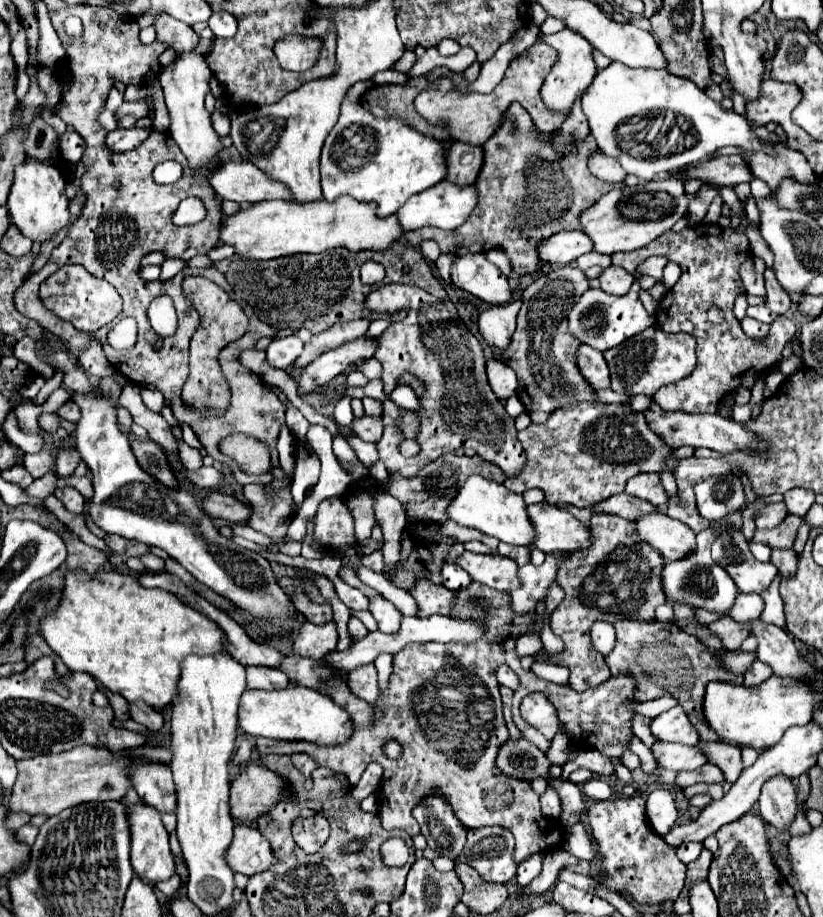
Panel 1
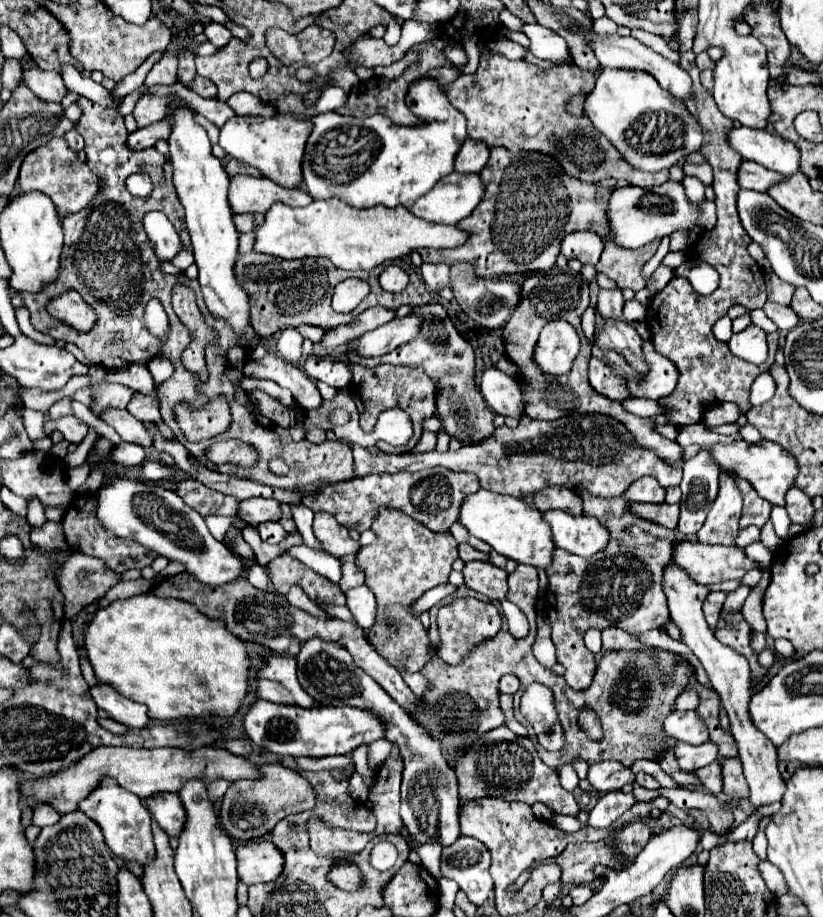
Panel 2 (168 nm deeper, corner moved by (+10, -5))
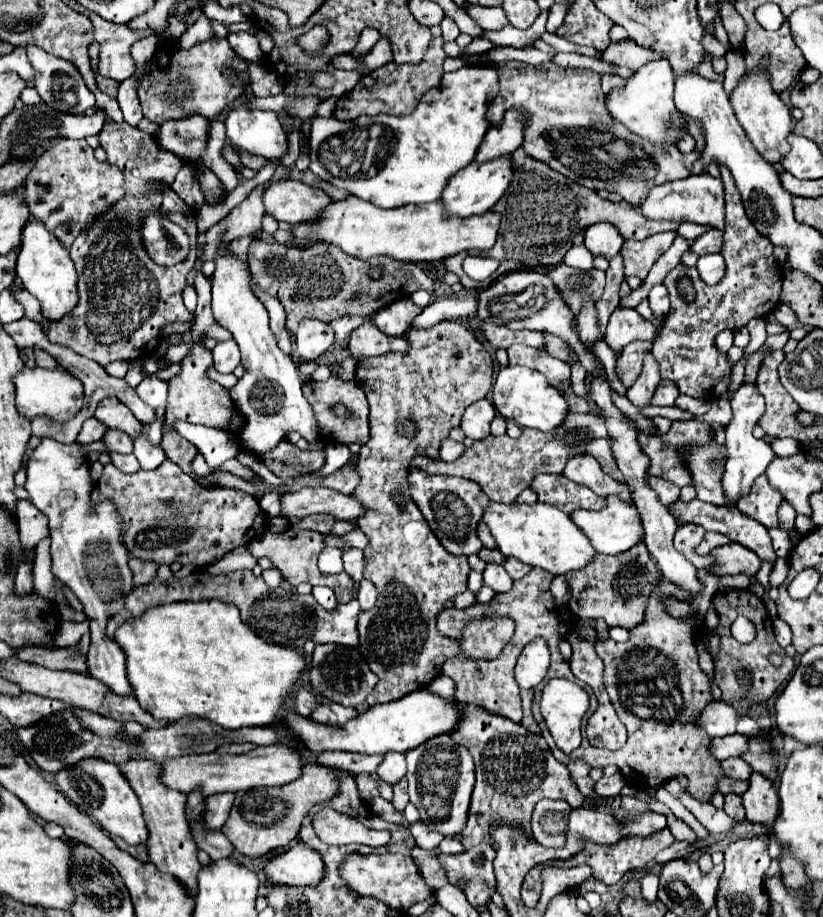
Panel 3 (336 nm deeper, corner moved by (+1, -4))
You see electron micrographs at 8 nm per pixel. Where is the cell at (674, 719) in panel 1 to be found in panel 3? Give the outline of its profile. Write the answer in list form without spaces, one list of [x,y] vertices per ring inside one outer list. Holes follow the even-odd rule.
[[[714,701],[702,711],[696,725],[702,727],[710,737],[724,737],[736,731],[738,717],[740,713],[732,705],[724,701]]]

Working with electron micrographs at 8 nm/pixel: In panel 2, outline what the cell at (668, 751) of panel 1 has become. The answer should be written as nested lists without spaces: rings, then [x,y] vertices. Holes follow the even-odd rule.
[[[677,742],[673,746],[673,754],[677,758],[677,764],[683,772],[693,772],[697,768],[703,768],[717,758],[717,746],[713,742],[705,742],[699,746],[691,746],[685,742]]]

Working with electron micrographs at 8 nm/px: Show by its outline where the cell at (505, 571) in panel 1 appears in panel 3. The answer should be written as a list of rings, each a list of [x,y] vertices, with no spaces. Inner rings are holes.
[[[488,563],[484,569],[484,583],[492,587],[496,593],[504,593],[512,589],[512,577],[506,573],[506,569],[498,563]]]

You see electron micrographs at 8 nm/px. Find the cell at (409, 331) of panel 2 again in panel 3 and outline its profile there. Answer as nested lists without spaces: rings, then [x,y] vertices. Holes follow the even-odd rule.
[[[464,291],[454,299],[440,299],[430,303],[412,323],[412,327],[432,327],[444,319],[464,319],[478,311],[478,293]]]

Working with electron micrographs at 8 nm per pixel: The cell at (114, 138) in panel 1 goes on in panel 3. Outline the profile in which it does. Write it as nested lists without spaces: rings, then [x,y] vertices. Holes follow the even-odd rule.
[[[192,115],[178,121],[162,123],[158,143],[162,149],[172,151],[180,159],[196,161],[206,151],[210,121],[202,115]]]

